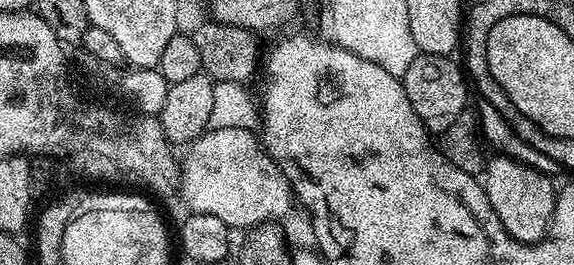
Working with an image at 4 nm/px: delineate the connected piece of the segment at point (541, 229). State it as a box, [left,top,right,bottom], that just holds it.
[483,154,558,244]

